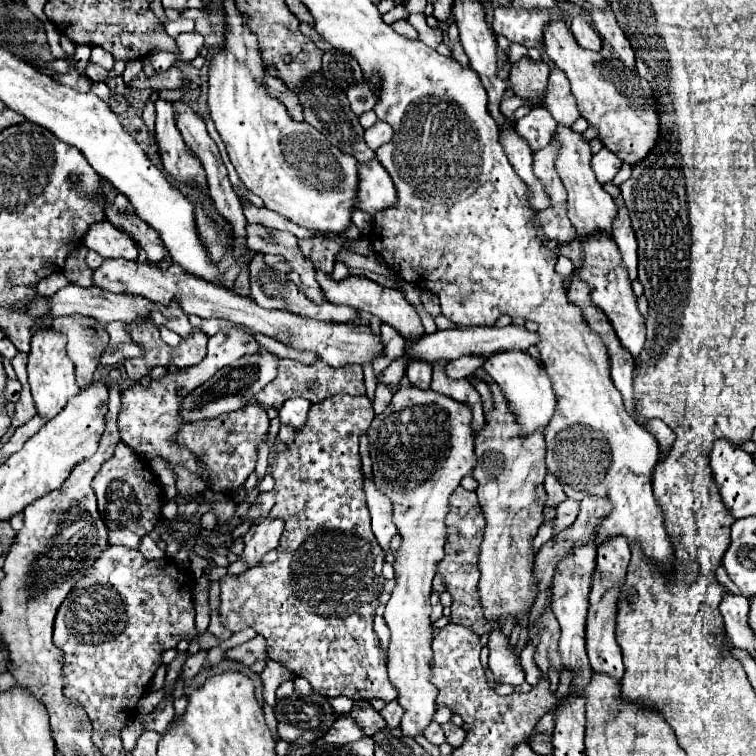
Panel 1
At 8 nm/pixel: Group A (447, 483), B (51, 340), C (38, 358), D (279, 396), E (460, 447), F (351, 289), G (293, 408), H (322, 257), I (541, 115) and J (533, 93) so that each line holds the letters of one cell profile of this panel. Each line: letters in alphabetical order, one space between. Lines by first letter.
A E
B C
D
F
G
H
I
J

